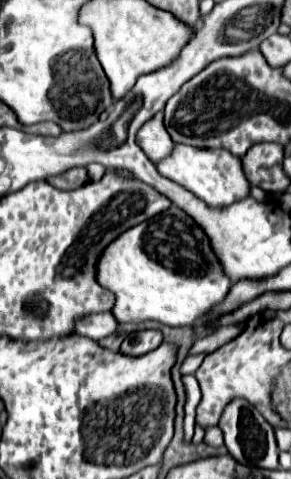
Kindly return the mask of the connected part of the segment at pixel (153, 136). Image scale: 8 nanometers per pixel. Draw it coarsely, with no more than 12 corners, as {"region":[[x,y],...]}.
{"region":[[162,112],[152,116],[136,134],[136,144],[156,162],[174,142]]}

